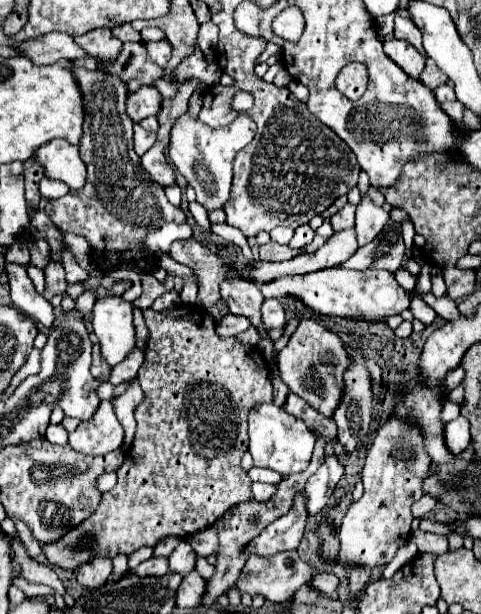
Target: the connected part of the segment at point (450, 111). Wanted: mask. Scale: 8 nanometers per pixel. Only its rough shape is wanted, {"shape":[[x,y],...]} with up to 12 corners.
{"shape":[[442,102],[440,108],[452,120],[460,120],[460,102]]}

